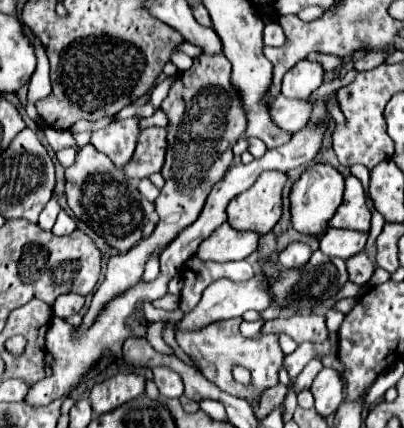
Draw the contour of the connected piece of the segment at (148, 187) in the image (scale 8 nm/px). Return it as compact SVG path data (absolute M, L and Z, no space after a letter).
M143 178L143 180L139 182L139 192L141 192L149 202L155 202L155 198L161 194L161 190L159 190L149 178Z

